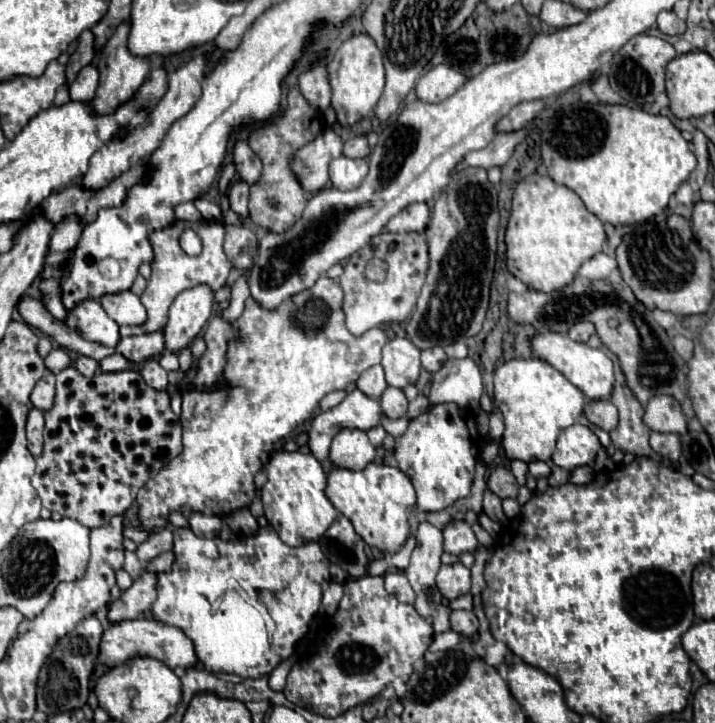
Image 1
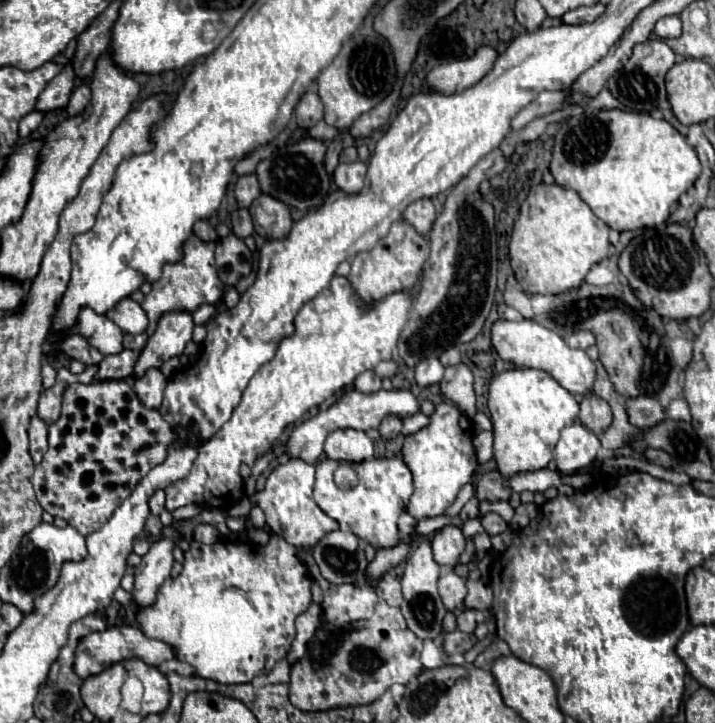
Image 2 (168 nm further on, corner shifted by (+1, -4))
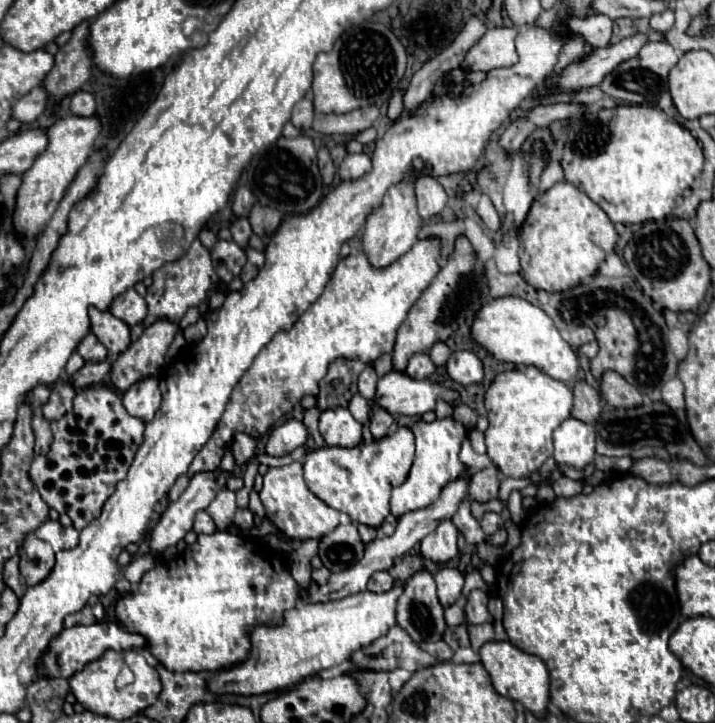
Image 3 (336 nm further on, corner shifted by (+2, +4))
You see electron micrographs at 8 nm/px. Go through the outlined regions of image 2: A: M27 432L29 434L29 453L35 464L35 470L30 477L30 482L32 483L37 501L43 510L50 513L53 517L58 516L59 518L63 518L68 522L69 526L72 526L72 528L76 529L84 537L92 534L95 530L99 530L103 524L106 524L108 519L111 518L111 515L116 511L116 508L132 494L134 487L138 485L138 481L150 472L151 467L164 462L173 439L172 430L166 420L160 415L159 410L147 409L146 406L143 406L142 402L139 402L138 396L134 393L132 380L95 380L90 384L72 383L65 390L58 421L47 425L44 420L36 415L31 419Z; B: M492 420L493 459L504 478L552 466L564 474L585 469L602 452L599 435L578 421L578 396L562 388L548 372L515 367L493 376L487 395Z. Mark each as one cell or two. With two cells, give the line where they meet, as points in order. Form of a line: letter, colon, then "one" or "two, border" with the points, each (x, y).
A: two, border (48, 425), (48, 447), (42, 459), (35, 465)
B: two, border (577, 420), (560, 431), (553, 448), (553, 463)

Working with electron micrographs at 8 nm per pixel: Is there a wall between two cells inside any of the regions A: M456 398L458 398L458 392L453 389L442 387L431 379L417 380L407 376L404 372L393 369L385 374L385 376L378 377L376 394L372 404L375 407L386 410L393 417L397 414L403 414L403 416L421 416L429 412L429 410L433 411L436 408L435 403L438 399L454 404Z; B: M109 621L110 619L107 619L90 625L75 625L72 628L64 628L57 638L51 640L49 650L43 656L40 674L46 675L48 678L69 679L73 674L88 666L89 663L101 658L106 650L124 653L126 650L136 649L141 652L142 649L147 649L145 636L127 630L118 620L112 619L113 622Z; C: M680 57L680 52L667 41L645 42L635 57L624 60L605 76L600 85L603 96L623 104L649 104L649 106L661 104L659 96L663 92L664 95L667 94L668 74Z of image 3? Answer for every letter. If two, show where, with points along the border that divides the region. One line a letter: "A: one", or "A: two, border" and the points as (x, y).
A: one
B: one
C: one

